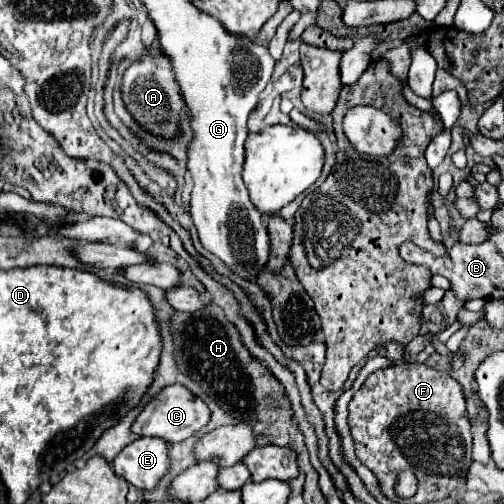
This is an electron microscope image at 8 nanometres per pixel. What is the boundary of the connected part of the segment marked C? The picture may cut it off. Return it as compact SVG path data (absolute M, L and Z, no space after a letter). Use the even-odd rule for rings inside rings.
M172 384L162 388L156 396L150 398L150 402L144 406L144 410L138 414L138 418L132 424L132 432L136 436L158 436L170 444L182 442L190 438L194 432L198 432L206 422L210 420L208 406L196 398L190 390L186 390L180 384Z

